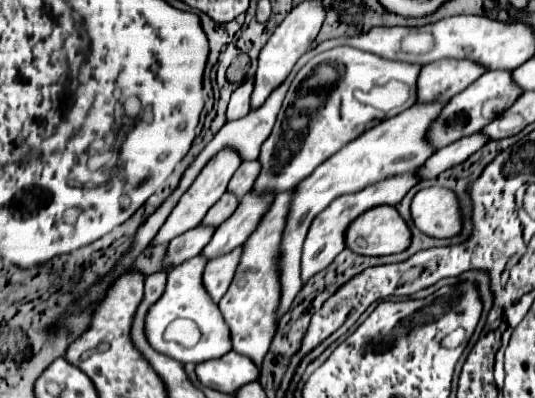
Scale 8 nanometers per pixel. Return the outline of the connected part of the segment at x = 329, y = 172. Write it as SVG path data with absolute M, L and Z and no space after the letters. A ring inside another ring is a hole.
M429 102L429 104L415 104L409 110L397 114L397 118L389 118L373 130L361 134L347 146L343 146L337 154L333 154L329 160L325 160L321 166L315 168L315 172L305 178L293 196L291 212L287 216L287 228L283 234L283 254L281 254L281 314L289 310L293 298L301 290L301 248L303 240L307 236L307 230L313 222L313 218L325 210L335 198L343 194L351 194L357 190L363 190L365 186L371 186L373 182L379 182L381 178L387 178L389 174L401 174L405 170L419 168L427 162L427 158L433 156L433 146L427 138L429 126L439 118L445 102Z

